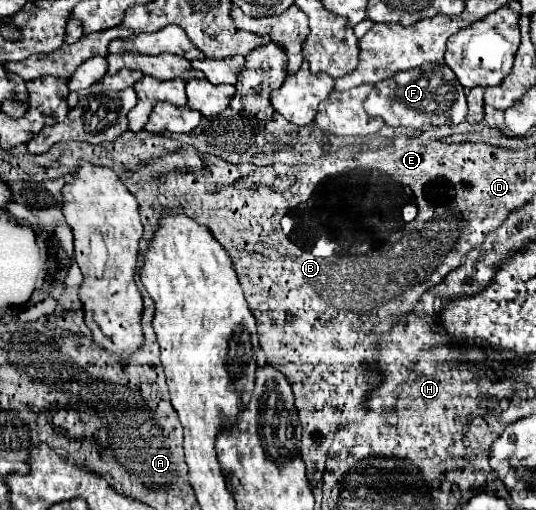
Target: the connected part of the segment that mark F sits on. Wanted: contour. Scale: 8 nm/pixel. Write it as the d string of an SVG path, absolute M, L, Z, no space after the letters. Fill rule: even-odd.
M430 64L424 68L412 68L406 72L394 74L390 80L374 84L372 92L364 104L370 116L380 116L388 126L406 126L422 128L426 124L426 112L430 114L430 124L434 126L456 126L466 118L466 94L462 84L448 66Z

